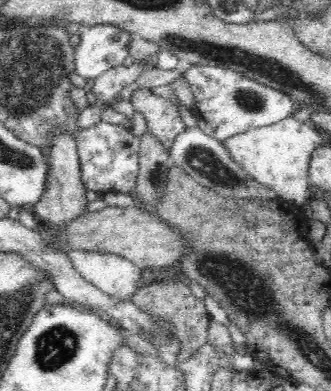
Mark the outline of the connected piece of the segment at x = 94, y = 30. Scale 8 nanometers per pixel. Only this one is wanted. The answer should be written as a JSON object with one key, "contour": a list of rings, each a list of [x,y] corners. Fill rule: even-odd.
{"contour":[[[98,24],[92,27],[84,27],[80,35],[81,40],[75,47],[74,52],[76,74],[90,83],[112,67],[123,66],[124,59],[130,54],[129,41],[131,34],[115,25]]]}

